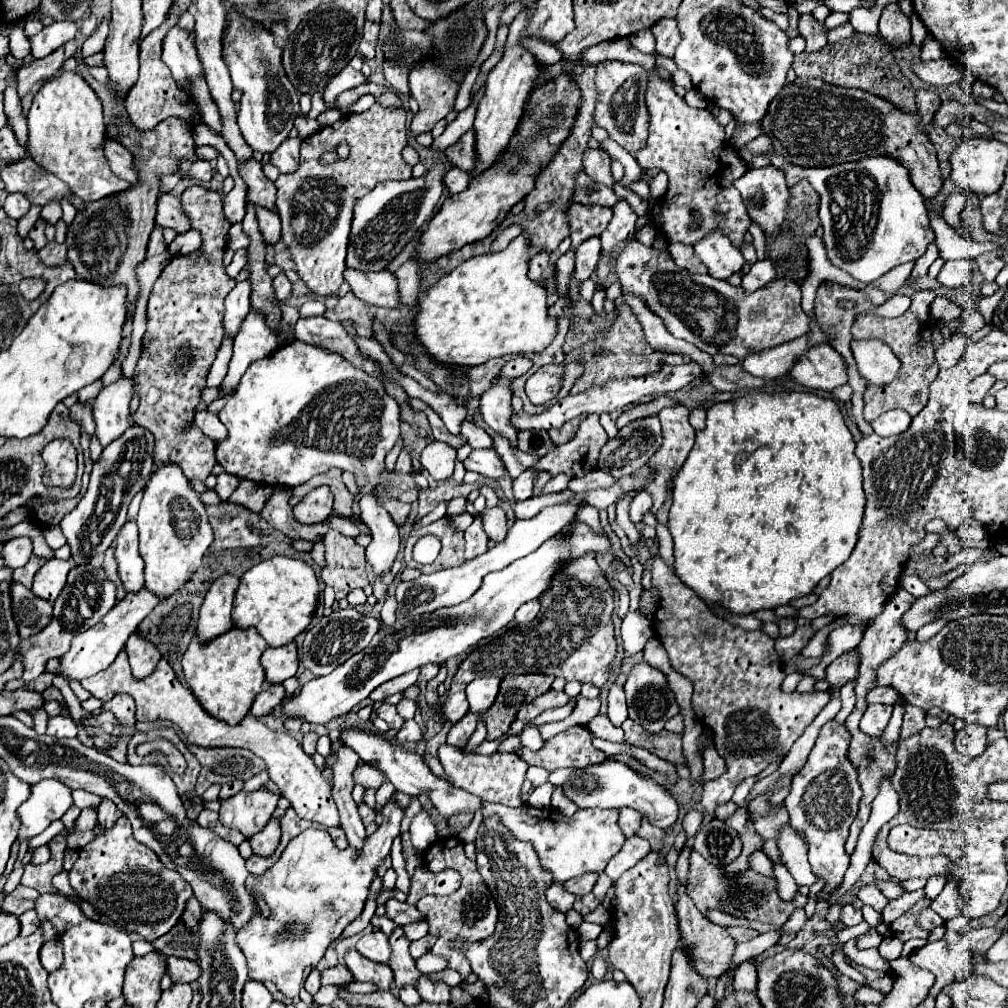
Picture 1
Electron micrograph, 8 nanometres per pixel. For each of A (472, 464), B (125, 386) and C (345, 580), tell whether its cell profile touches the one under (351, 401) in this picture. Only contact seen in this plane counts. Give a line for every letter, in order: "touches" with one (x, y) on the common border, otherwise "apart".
A: apart
B: apart
C: touches (363, 556)

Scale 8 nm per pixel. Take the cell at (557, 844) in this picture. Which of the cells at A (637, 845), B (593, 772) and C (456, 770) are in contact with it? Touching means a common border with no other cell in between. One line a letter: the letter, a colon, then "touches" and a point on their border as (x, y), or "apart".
A: touches (615, 855)
B: touches (600, 807)
C: touches (502, 804)

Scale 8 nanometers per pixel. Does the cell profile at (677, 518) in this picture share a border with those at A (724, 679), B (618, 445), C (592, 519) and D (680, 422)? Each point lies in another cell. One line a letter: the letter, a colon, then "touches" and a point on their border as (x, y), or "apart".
A: touches (692, 591)
B: apart
C: apart
D: touches (688, 452)

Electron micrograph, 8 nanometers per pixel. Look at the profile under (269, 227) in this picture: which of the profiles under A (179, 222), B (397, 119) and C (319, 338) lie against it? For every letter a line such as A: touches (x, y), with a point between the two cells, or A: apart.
A: apart
B: touches (281, 225)
C: apart

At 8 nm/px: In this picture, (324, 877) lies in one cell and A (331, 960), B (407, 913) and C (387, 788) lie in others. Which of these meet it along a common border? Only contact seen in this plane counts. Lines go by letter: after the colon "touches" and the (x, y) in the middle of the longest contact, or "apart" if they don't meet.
A: touches (323, 955)
B: apart
C: touches (386, 803)

